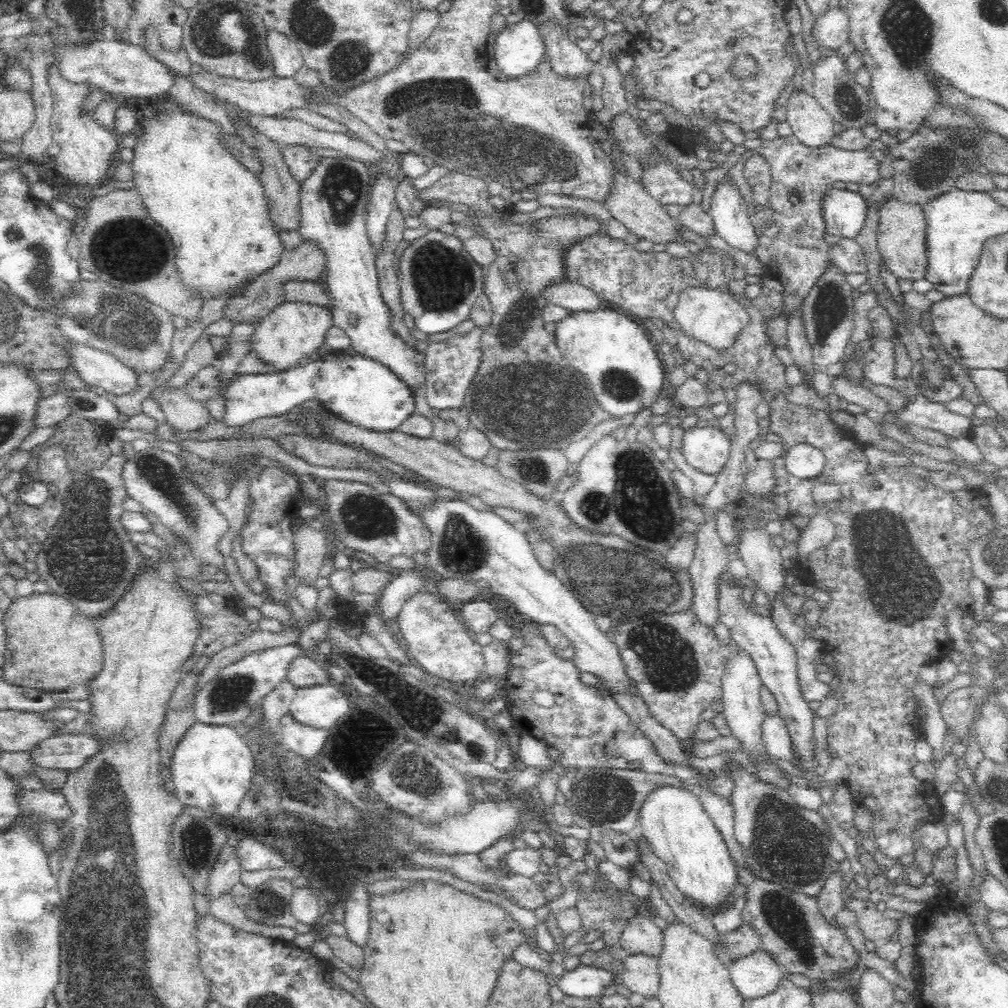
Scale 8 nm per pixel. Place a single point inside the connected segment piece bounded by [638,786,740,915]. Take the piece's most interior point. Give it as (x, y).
(698, 861)

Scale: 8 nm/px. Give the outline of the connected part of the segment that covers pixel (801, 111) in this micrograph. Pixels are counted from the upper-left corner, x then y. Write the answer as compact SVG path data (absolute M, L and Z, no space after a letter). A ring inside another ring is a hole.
M794 91L784 106L787 122L802 144L816 148L828 145L833 139L835 122L820 108L813 96L805 91Z

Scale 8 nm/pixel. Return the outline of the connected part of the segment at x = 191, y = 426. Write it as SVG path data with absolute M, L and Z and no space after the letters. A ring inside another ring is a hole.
M156 388L150 396L155 397L167 418L167 423L182 434L200 432L208 426L211 417L206 406L190 397L184 390Z

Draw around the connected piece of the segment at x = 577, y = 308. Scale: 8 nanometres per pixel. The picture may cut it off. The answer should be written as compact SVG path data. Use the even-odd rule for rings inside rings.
M568 281L568 284L556 284L547 292L547 299L558 306L567 308L572 313L594 312L608 308L608 302L588 288Z

